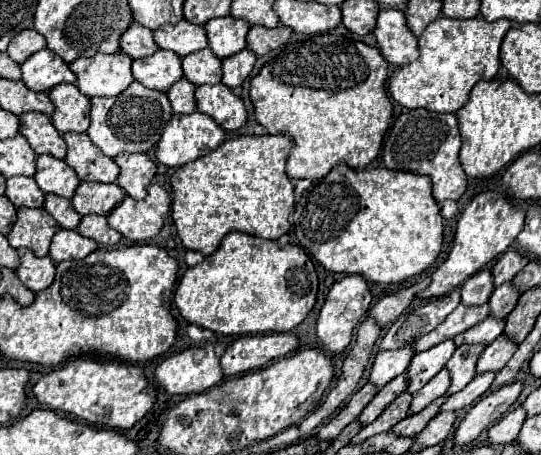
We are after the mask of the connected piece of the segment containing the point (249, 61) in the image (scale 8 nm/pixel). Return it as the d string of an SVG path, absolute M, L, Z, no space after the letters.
M242 50L236 52L234 56L228 56L222 60L222 84L226 84L228 88L238 88L248 74L252 72L256 62L256 56L250 54L250 50Z

